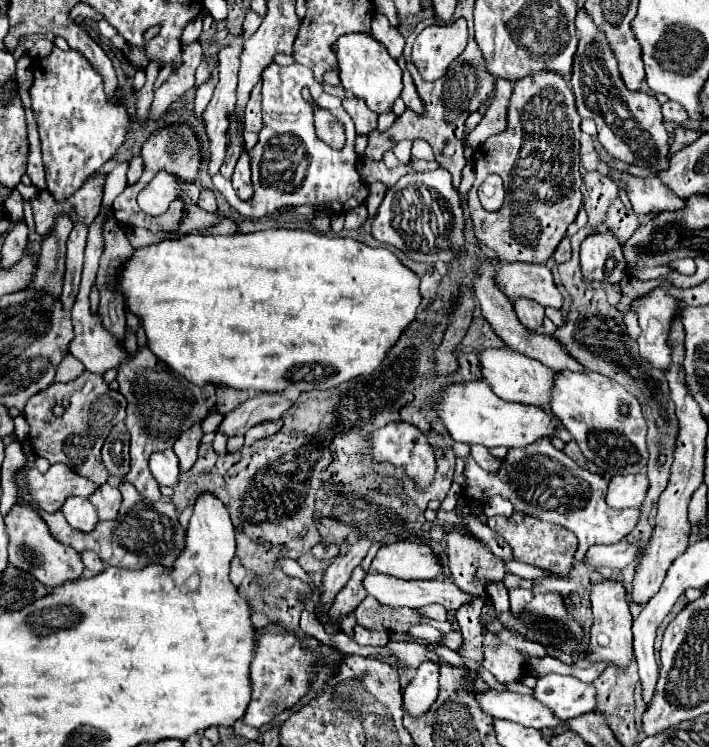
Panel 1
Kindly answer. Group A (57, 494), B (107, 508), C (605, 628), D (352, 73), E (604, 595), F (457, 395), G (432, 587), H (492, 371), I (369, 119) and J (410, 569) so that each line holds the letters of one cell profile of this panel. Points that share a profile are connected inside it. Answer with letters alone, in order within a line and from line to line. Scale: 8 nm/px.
A
B
C E
D
F
G
H
I
J

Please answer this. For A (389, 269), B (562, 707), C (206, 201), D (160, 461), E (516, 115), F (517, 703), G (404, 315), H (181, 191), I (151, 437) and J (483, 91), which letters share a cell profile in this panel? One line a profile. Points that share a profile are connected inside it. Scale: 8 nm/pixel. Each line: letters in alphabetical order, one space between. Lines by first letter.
A G
B
C
D
E
F
H
I
J

